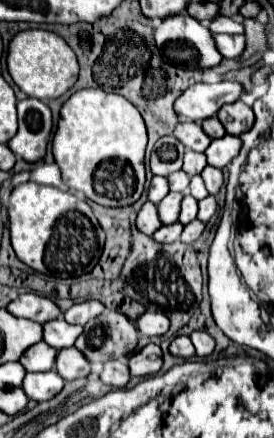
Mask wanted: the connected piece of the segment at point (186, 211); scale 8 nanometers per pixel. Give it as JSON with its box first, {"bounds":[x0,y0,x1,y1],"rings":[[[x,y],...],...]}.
{"bounds":[179,193,197,225],"rings":[[[185,193],[185,199],[183,199],[183,203],[181,203],[181,215],[179,215],[179,221],[183,223],[183,225],[187,225],[189,221],[193,221],[195,217],[197,217],[197,199],[195,197],[191,197],[189,193]]]}

